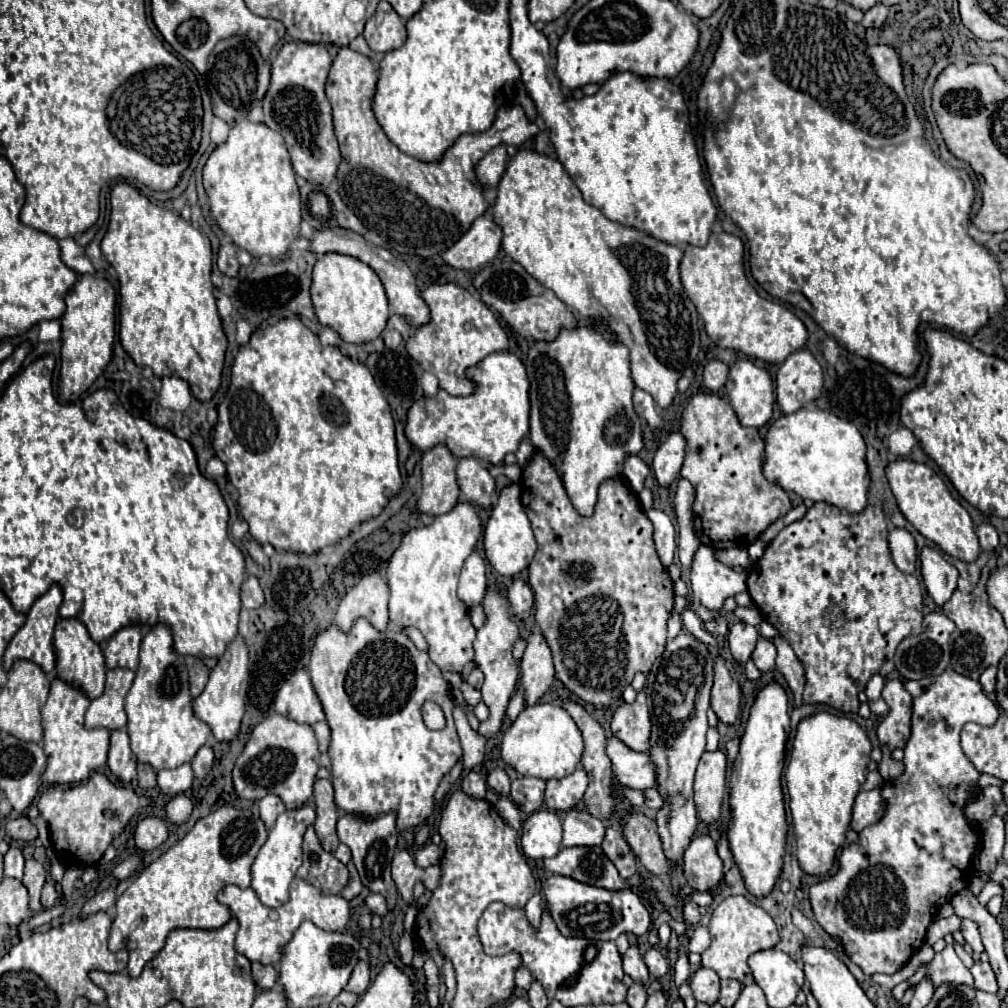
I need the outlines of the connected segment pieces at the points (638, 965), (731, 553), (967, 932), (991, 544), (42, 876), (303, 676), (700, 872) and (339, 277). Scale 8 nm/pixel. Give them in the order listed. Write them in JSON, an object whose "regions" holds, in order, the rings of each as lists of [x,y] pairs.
{"regions":[[[[631,944],[629,950],[623,954],[623,970],[625,970],[625,974],[629,974],[633,978],[633,982],[639,982],[645,986],[649,984],[649,970],[635,944]]],[[[731,548],[731,550],[725,550],[725,552],[723,550],[717,550],[715,554],[727,566],[741,566],[741,568],[747,570],[753,564],[751,558],[749,558],[747,548]]],[[[963,920],[963,922],[961,922],[961,932],[963,932],[965,942],[973,948],[973,952],[975,952],[975,954],[981,954],[981,952],[983,952],[983,942],[981,942],[977,924],[971,922],[971,920]]],[[[981,524],[975,528],[977,532],[977,538],[981,542],[981,548],[983,550],[993,550],[997,544],[999,544],[999,538],[997,538],[997,530],[991,526],[991,524]]],[[[33,858],[27,860],[27,862],[25,862],[23,884],[25,884],[25,888],[29,890],[29,898],[31,898],[29,908],[35,910],[35,912],[41,910],[39,896],[41,896],[41,888],[43,888],[43,884],[45,884],[45,880],[47,880],[47,872],[45,872],[43,864],[39,864],[39,862],[33,860]]],[[[305,668],[295,670],[283,682],[283,686],[279,688],[275,696],[275,710],[279,714],[293,718],[295,722],[315,724],[325,720],[323,706],[319,702],[319,696],[315,694],[309,672]]],[[[709,834],[695,836],[685,850],[683,874],[687,884],[699,892],[713,890],[723,878],[723,862]]],[[[327,252],[317,258],[311,276],[311,302],[317,320],[331,326],[345,342],[369,342],[381,334],[389,318],[389,304],[379,276],[357,258]]]]}

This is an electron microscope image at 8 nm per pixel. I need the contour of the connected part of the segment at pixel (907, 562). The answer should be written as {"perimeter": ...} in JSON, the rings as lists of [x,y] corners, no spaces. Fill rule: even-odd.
{"perimeter":[[[895,528],[889,532],[889,550],[891,550],[891,558],[895,566],[901,572],[913,574],[917,550],[915,550],[913,536],[905,528]]]}

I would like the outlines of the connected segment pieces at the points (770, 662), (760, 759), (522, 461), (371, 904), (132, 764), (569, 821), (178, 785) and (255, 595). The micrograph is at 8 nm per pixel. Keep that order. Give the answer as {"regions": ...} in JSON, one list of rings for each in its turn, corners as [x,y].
{"regions":[[[[759,636],[759,642],[755,646],[755,654],[751,656],[751,660],[755,662],[755,666],[761,670],[761,672],[769,672],[771,668],[775,668],[775,646],[769,638],[763,638]]],[[[779,682],[765,684],[751,710],[745,732],[741,736],[739,754],[729,778],[731,788],[731,820],[729,820],[729,844],[733,858],[741,870],[745,886],[755,896],[767,896],[781,872],[785,854],[785,800],[781,790],[785,740],[789,736],[789,712],[787,692]]],[[[525,436],[523,440],[521,440],[521,444],[519,444],[519,450],[515,452],[517,454],[517,464],[523,468],[529,460],[531,460],[531,456],[533,456],[533,446],[531,446],[531,440],[529,440],[529,436]]],[[[369,894],[367,896],[367,908],[377,914],[377,916],[387,916],[389,914],[389,906],[387,906],[387,900],[381,896],[381,894]]],[[[127,730],[111,732],[111,748],[107,764],[123,784],[131,784],[137,778],[137,758],[129,746]]],[[[569,810],[563,818],[563,846],[599,846],[605,836],[603,820],[587,810]]],[[[181,764],[179,768],[173,768],[173,770],[159,770],[157,772],[157,784],[163,790],[163,794],[167,794],[167,796],[187,792],[193,784],[191,764]]],[[[247,576],[241,584],[241,602],[245,608],[259,608],[263,604],[263,590],[255,576]]]]}

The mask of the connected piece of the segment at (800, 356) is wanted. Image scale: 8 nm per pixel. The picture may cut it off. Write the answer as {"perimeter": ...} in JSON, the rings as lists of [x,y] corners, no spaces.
{"perimeter":[[[801,348],[787,356],[779,366],[775,392],[777,404],[783,414],[799,410],[805,402],[813,402],[823,386],[823,372],[813,354]]]}

